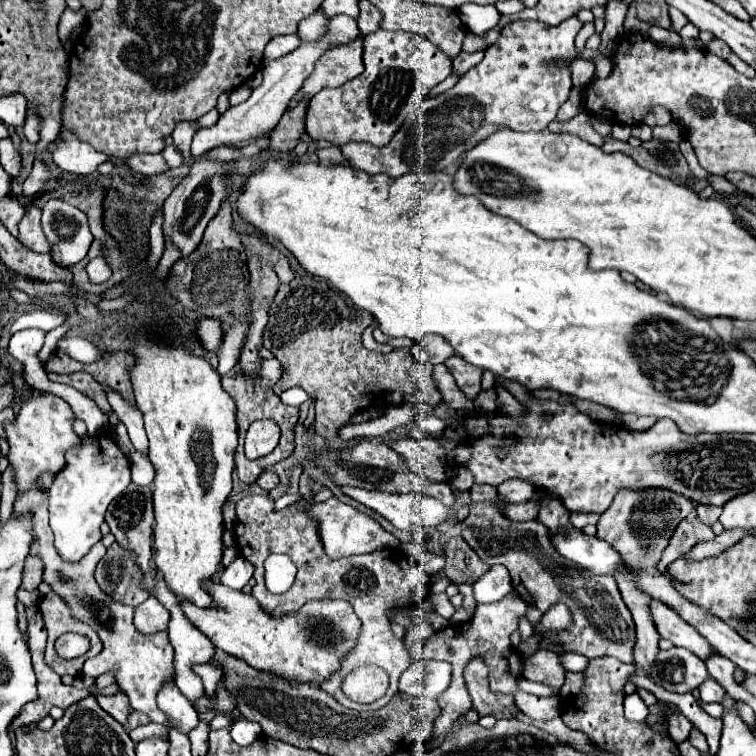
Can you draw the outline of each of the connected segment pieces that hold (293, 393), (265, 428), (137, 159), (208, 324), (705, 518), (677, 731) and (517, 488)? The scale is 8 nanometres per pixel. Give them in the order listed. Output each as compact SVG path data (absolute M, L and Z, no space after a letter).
M287 389L287 391L283 391L281 393L281 401L285 403L285 405L301 405L301 403L305 403L309 399L309 395L303 391L303 389Z
M273 419L255 421L245 437L245 455L247 459L259 459L269 455L279 443L279 425Z
M135 155L135 157L129 157L125 163L133 173L139 173L145 177L153 177L169 169L163 155Z
M203 319L197 327L197 335L203 341L205 349L217 353L221 345L221 321L219 319Z
M697 505L697 517L705 523L705 525L713 525L719 515L721 515L721 507L713 507L713 505Z
M681 713L674 714L668 720L668 733L675 743L680 744L689 737L693 724Z
M509 479L507 483L501 483L497 487L499 495L503 497L505 503L517 505L517 503L525 503L533 499L533 487L529 483L523 483L519 479Z

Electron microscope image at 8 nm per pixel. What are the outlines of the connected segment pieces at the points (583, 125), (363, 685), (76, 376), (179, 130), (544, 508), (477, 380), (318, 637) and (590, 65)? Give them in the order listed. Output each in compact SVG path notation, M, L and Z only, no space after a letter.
M579 113L577 117L573 117L571 121L565 121L565 123L559 123L559 121L551 121L549 123L549 131L553 133L571 133L571 135L577 135L581 137L583 141L591 143L591 145L597 145L601 147L605 143L605 137L601 137L589 123L587 115L585 113Z
M373 665L355 669L343 683L343 691L347 693L347 697L357 703L373 703L387 691L385 671Z
M47 373L47 377L51 379L51 381L57 381L57 383L65 383L65 385L71 385L71 387L75 387L75 389L79 389L79 391L83 391L83 393L87 393L89 397L93 397L95 401L97 401L97 405L101 407L101 411L105 411L105 413L109 413L111 411L111 407L109 407L109 403L107 403L107 395L105 395L105 391L101 389L101 385L91 377L91 375L87 375L87 373L69 373L69 375L59 375L59 373Z
M185 121L185 123L179 123L173 131L173 143L175 147L179 147L185 155L185 165L189 163L191 159L191 153L189 153L189 145L191 145L191 139L195 135L195 121Z
M543 497L541 503L539 503L539 507L541 507L541 509L539 509L539 517L537 517L537 519L541 519L541 523L545 523L545 525L551 529L553 535L555 535L561 527L573 529L571 521L569 521L567 509L565 509L559 501L555 501L553 497Z
M453 355L445 361L445 367L449 369L449 373L455 377L459 389L469 397L475 399L481 391L481 369L469 365L465 359L461 359L459 355Z
M207 581L209 593L219 603L217 609L199 609L189 601L181 601L181 607L189 621L205 633L215 647L245 661L253 669L279 675L291 683L323 683L339 667L341 657L355 647L361 631L361 621L353 607L341 599L307 601L297 613L271 617L253 595L229 589L221 583Z
M575 59L571 69L573 69L573 85L577 87L585 87L589 79L595 75L595 63L589 59Z

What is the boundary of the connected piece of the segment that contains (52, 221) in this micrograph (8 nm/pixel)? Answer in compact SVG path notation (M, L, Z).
M61 199L47 201L41 213L41 229L51 245L53 261L65 269L77 265L93 243L87 215Z

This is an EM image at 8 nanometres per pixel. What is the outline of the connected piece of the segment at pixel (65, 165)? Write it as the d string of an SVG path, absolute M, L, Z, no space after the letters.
M61 127L59 137L61 137L61 141L57 143L57 147L53 151L53 161L67 173L87 177L87 175L95 173L99 163L107 161L107 155L89 147L89 143L81 141L73 131Z

